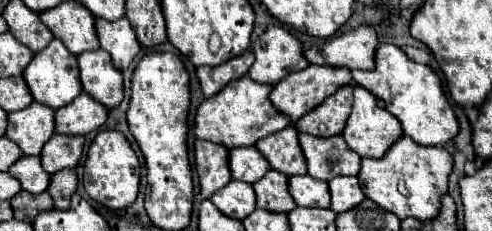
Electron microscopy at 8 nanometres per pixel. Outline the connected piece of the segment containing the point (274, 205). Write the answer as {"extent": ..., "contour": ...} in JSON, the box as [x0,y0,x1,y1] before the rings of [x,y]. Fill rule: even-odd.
{"extent":[253,169,295,213],"contour":[[[269,169],[257,183],[253,183],[257,195],[257,207],[267,211],[289,213],[295,207],[295,201],[289,193],[287,175]]]}

